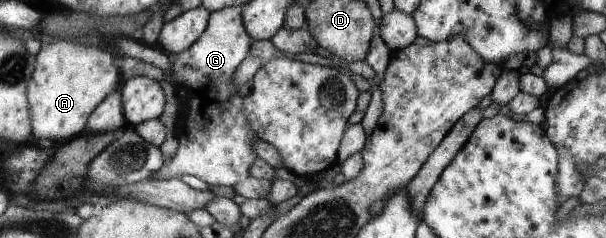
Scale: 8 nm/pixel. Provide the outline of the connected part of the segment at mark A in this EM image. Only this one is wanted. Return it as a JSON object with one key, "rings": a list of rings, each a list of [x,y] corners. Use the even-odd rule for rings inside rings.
{"rings":[[[61,39],[42,44],[37,55],[36,71],[29,83],[32,127],[36,138],[48,138],[61,145],[78,138],[87,129],[92,110],[118,88],[118,69],[106,49],[96,49],[96,43],[73,43]]]}

